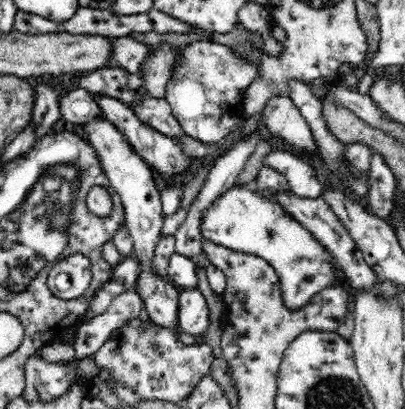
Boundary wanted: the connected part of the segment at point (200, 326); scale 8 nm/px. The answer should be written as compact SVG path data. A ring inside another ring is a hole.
M197 288L179 293L178 321L180 331L190 335L204 335L209 324L209 305Z

